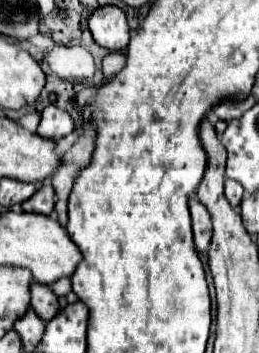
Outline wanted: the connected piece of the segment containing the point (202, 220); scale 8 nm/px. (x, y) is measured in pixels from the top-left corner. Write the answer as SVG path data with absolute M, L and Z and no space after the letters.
M190 195L190 215L192 215L192 229L194 229L194 245L200 253L204 253L212 239L212 221L206 211L206 207L196 199L196 195Z

